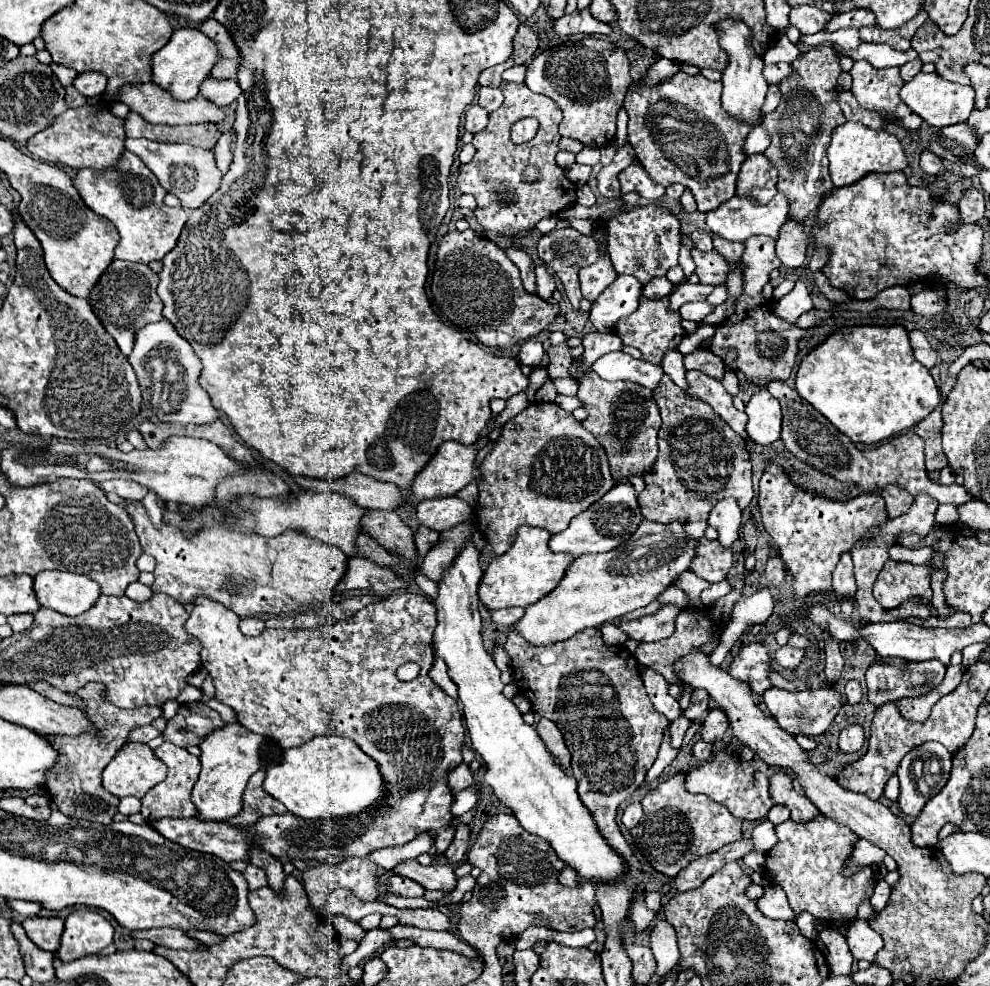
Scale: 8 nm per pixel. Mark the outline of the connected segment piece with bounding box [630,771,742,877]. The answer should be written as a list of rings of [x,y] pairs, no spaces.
[[[680,771],[656,789],[650,789],[642,799],[644,819],[640,819],[640,823],[630,831],[638,851],[656,871],[668,877],[676,877],[696,857],[710,855],[722,845],[742,837],[742,821],[736,819],[726,807],[712,803],[706,795],[690,793],[684,787],[684,777],[686,775]]]

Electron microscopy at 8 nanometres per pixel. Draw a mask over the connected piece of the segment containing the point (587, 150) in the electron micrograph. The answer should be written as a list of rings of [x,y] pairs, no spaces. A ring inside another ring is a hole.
[[[584,147],[580,153],[576,153],[576,163],[596,167],[600,163],[600,149],[596,149],[596,147]]]

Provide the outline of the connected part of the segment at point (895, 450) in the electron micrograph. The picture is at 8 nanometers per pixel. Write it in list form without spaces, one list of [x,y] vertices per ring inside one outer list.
[[[772,381],[768,385],[768,391],[782,405],[782,417],[784,417],[782,419],[782,443],[798,461],[804,461],[838,481],[852,481],[858,487],[862,487],[862,491],[866,491],[866,493],[874,493],[874,491],[878,491],[878,487],[884,489],[886,485],[898,485],[898,487],[906,489],[912,497],[926,493],[932,499],[936,499],[938,503],[960,505],[960,503],[966,503],[972,499],[962,485],[956,485],[956,483],[938,485],[928,477],[925,467],[924,443],[916,433],[906,431],[906,433],[894,437],[892,441],[878,445],[876,449],[860,451],[822,413],[818,413],[808,401],[804,401],[796,393],[796,389],[786,387],[786,383],[782,383],[782,381]]]

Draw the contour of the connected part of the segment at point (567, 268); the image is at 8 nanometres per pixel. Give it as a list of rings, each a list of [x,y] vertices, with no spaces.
[[[562,227],[562,229],[554,229],[550,231],[548,235],[542,235],[540,243],[538,243],[538,257],[544,261],[544,265],[554,271],[562,285],[564,285],[564,291],[566,291],[566,297],[568,301],[572,303],[574,311],[578,311],[580,307],[580,299],[582,299],[582,293],[580,293],[580,285],[578,285],[578,271],[586,265],[592,265],[598,257],[598,245],[594,241],[594,237],[588,237],[588,235],[582,235],[578,233],[576,229],[572,227]]]

